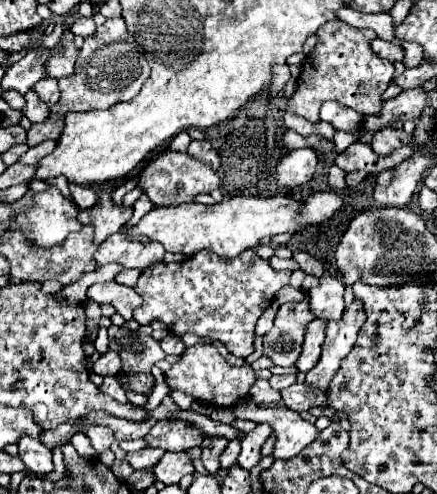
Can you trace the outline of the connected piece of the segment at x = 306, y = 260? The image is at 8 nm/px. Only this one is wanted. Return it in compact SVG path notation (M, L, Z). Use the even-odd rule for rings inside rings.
M296 251L293 253L293 259L301 265L301 269L313 277L321 277L325 273L324 263L321 260L311 257L305 251Z

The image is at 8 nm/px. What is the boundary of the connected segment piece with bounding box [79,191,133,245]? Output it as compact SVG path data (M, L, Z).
M101 191L99 201L89 209L79 213L79 221L83 225L95 227L95 245L103 243L109 235L117 233L133 215L133 207L115 205L111 193Z

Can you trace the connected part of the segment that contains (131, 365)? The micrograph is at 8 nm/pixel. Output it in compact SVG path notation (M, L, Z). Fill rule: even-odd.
M111 325L107 333L109 333L109 349L119 353L123 371L129 377L129 387L135 393L149 395L153 389L151 367L157 361L165 359L159 341L155 341L151 335L129 331L127 327L117 325Z

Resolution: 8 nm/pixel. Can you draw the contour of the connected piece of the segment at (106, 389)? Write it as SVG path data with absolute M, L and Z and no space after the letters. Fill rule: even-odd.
M115 375L115 377L103 377L103 385L99 387L99 391L105 393L105 395L111 395L111 397L113 397L115 401L119 401L119 403L125 403L125 401L127 401L125 391L121 389L117 375Z

